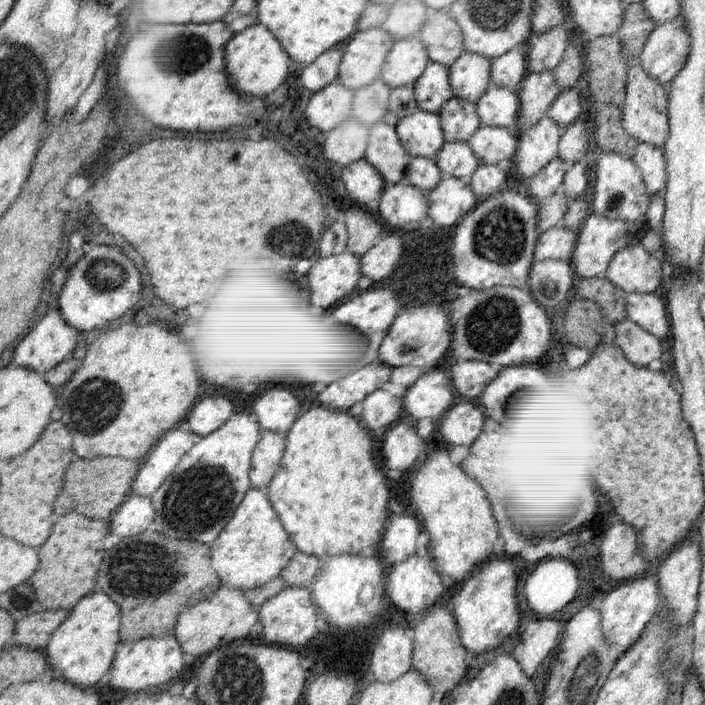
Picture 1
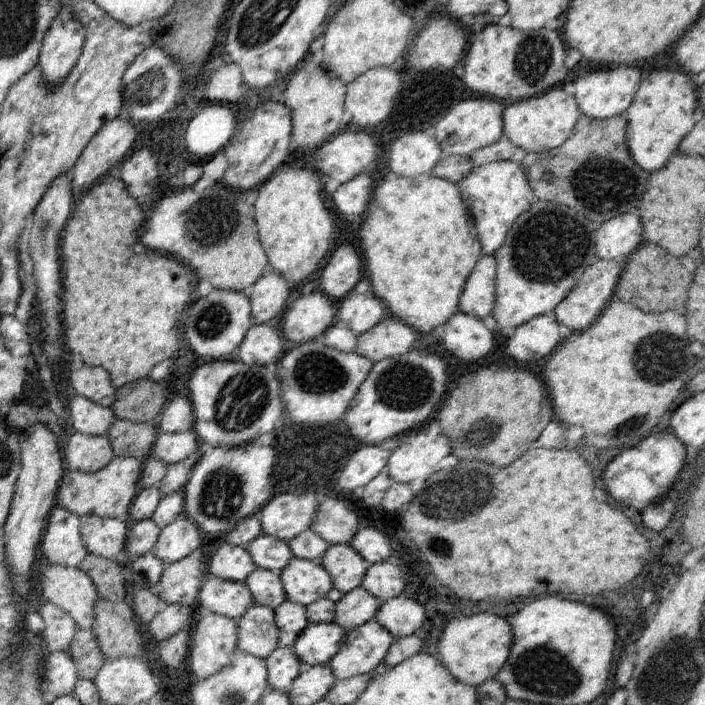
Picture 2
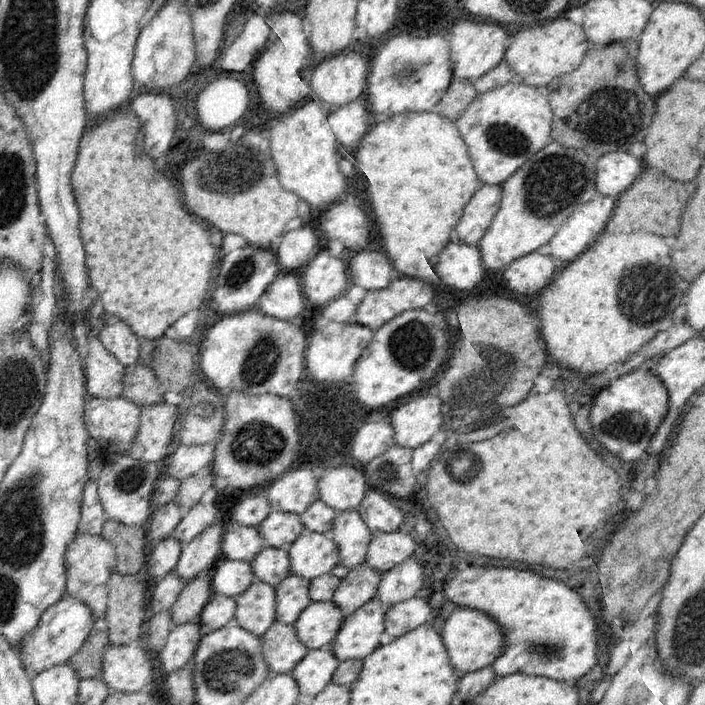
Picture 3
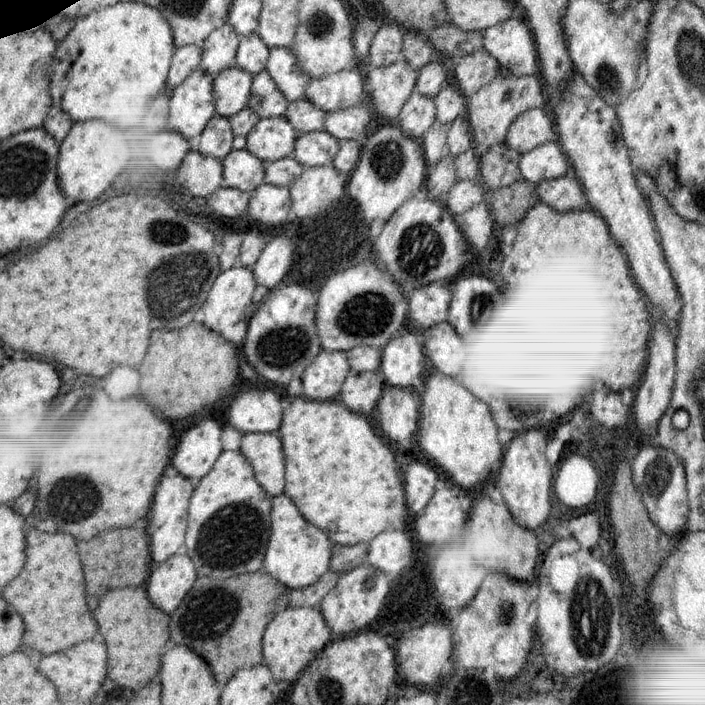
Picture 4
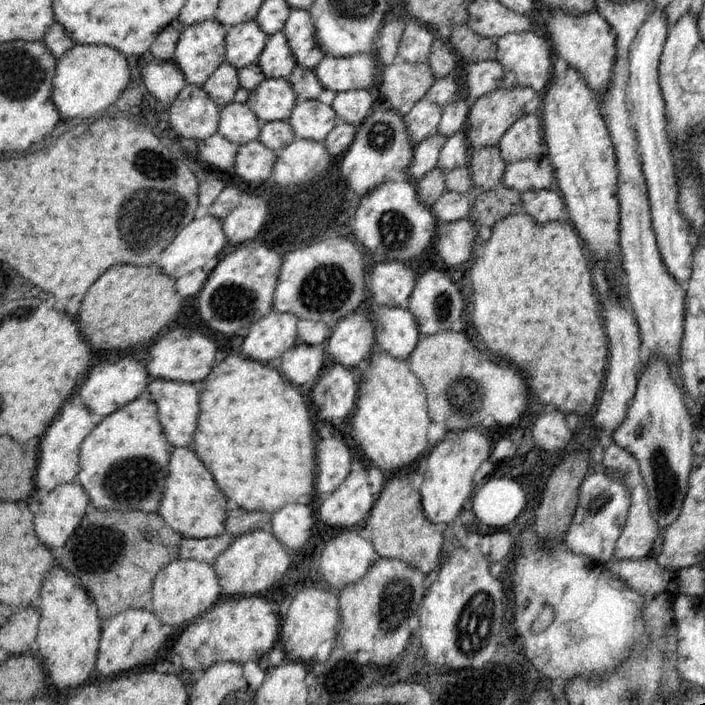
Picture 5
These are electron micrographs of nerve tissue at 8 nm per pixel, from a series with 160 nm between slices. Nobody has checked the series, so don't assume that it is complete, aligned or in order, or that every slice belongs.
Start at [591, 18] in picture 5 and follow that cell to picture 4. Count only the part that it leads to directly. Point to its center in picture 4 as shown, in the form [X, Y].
[605, 46]

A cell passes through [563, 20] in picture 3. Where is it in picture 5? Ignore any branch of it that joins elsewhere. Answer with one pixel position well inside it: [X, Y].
[185, 588]

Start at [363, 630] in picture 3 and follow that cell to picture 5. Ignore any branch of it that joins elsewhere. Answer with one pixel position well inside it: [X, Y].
[199, 49]

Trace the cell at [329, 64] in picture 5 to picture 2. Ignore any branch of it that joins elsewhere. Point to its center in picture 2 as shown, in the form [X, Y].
[228, 598]

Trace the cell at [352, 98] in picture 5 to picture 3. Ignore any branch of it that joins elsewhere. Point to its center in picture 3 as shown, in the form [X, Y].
[243, 545]

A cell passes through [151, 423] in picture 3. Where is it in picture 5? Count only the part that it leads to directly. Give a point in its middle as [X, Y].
[491, 114]

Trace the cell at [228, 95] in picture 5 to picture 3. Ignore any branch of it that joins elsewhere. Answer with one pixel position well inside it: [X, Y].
[359, 588]

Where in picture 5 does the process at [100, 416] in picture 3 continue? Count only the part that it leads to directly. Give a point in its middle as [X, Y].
[524, 138]

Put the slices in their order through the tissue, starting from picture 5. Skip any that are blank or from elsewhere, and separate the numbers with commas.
5, 4, 2, 1, 3

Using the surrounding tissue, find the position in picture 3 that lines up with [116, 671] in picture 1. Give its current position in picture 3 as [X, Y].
[644, 19]

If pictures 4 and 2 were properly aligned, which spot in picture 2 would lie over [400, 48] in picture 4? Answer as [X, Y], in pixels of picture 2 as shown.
[163, 600]

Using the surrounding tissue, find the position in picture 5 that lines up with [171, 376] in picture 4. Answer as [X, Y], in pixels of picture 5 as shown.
[124, 307]

